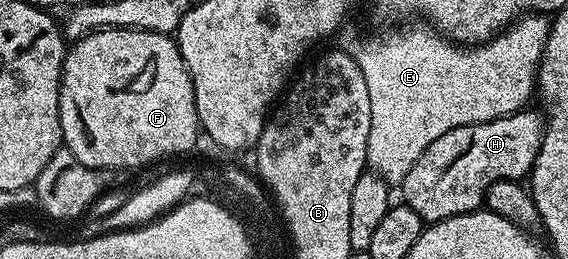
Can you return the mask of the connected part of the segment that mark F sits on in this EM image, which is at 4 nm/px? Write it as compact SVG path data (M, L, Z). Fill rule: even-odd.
M110 28L100 32L90 32L87 36L74 41L67 49L67 57L63 63L63 73L59 83L59 121L63 131L62 143L81 162L90 168L139 168L142 164L151 164L162 156L179 156L182 152L191 152L201 133L199 115L193 94L193 82L189 70L179 53L179 45L171 36L157 34L149 30L133 30L132 28Z

